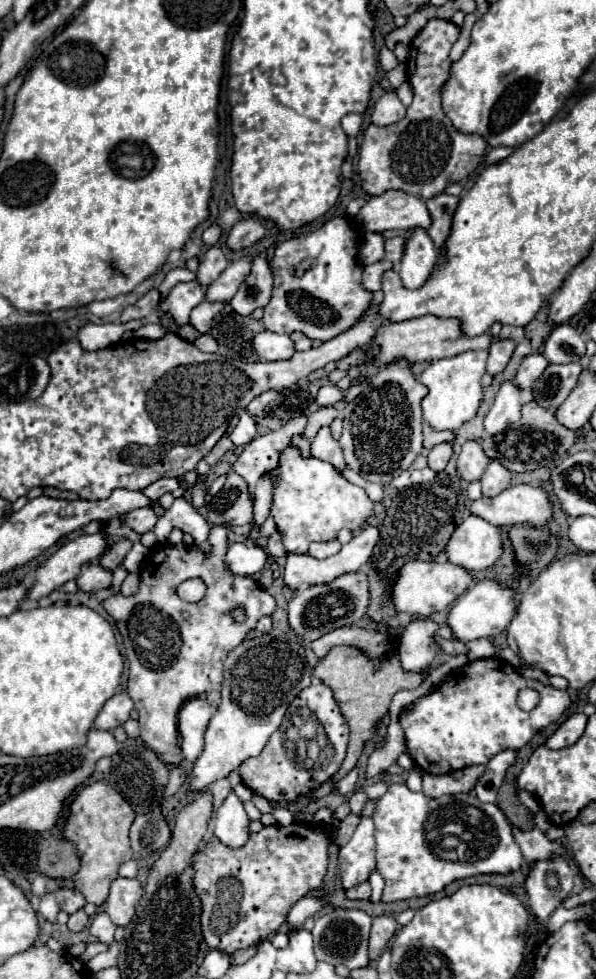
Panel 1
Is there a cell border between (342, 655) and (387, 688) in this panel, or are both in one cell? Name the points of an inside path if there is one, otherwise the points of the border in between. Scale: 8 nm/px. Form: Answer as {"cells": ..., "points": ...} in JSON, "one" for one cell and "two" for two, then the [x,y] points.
{"cells":"one","points":[[345,670]]}

